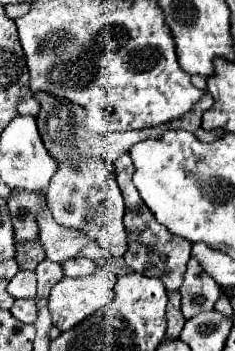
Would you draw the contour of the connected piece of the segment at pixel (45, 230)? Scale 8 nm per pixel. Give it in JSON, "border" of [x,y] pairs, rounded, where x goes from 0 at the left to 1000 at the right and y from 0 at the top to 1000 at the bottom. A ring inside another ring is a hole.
{"border":[[[183,578],[157,613],[157,641],[166,641],[166,687],[200,721],[200,738],[234,749],[268,749],[277,738],[302,732],[370,732],[421,749],[472,732],[464,721],[447,721],[447,709],[413,698],[413,687],[362,675],[362,664],[345,664],[336,652],[294,652],[226,630],[200,578]]]}

